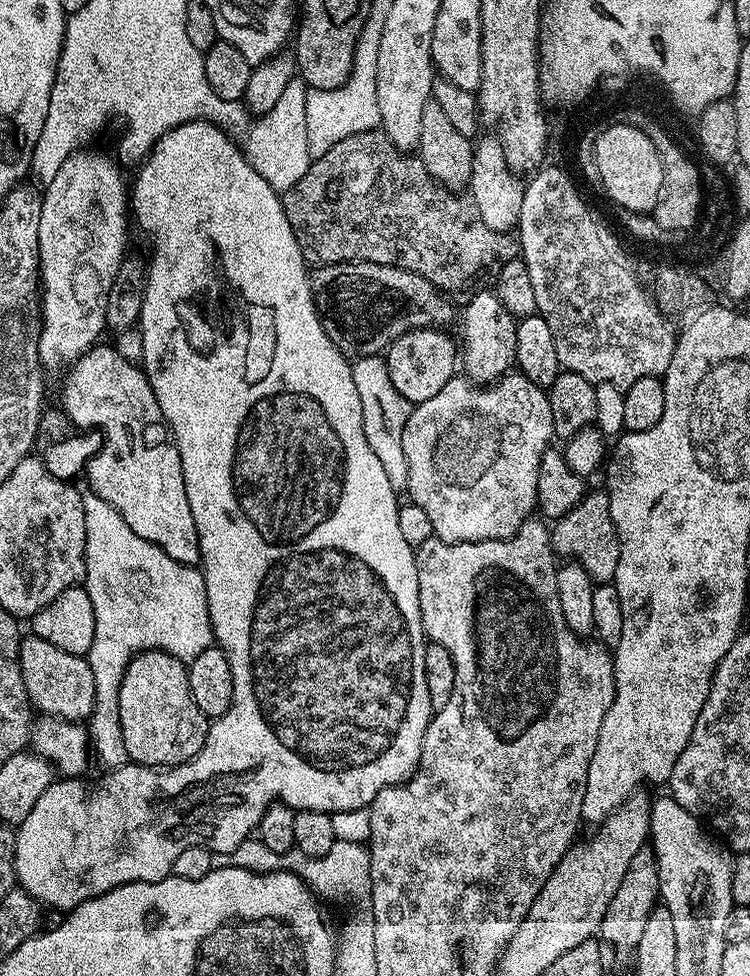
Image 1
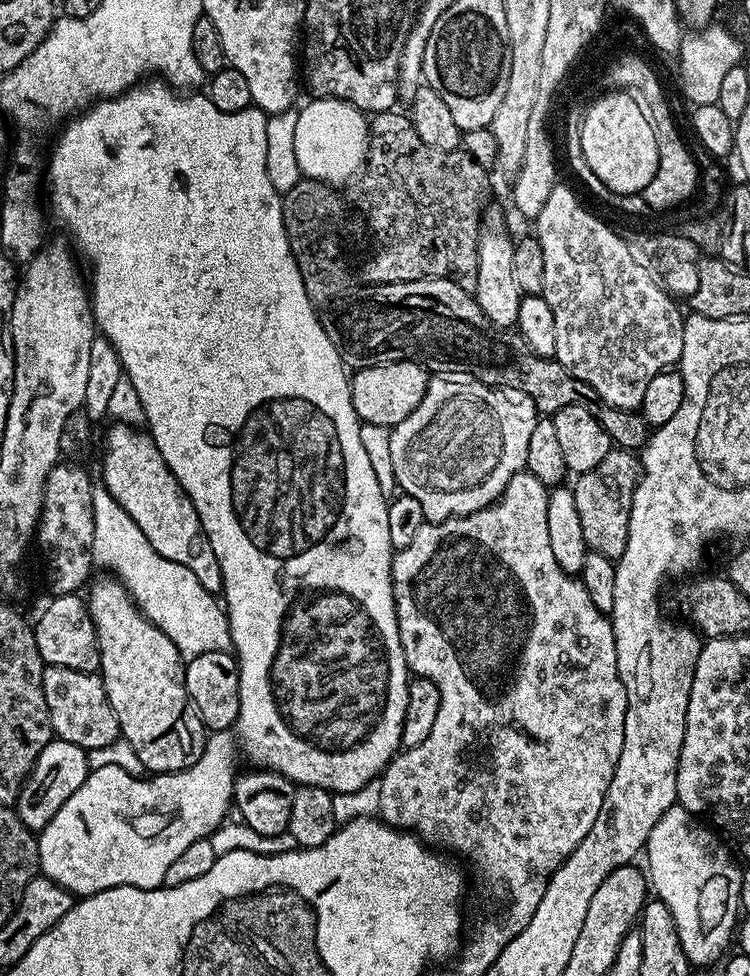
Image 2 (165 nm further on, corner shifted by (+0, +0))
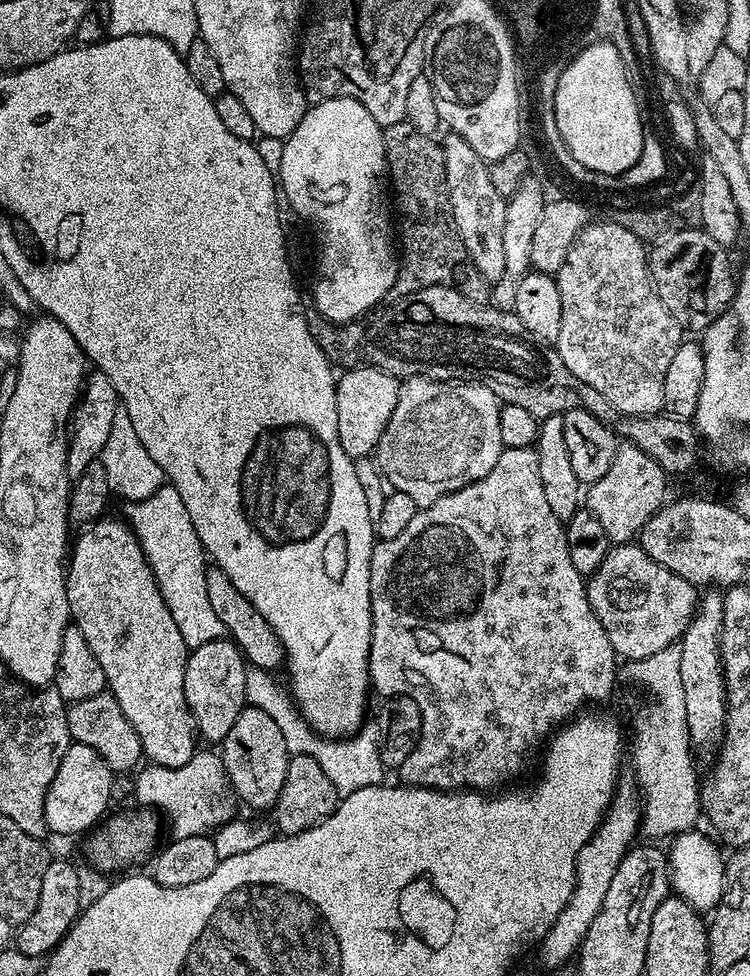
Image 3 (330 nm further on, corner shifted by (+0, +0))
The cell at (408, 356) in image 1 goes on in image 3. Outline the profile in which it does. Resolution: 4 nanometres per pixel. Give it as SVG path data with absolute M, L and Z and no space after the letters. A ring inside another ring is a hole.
M357 366L339 373L336 382L336 401L338 402L338 440L342 442L342 450L353 458L368 458L373 455L386 430L386 422L390 422L390 414L394 414L394 406L398 402L401 381L397 377L383 372L381 368Z

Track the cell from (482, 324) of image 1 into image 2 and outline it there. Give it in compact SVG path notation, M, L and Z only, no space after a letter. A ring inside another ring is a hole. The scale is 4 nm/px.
M485 207L478 238L478 286L476 301L486 318L497 328L511 329L518 322L521 291L514 279L514 236L504 225L504 212L500 208Z

